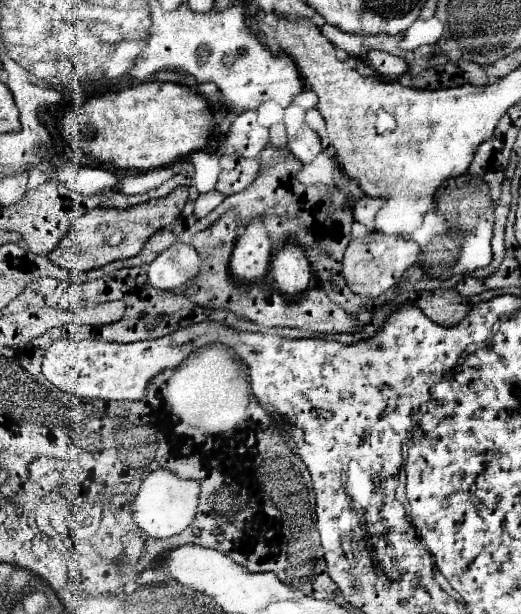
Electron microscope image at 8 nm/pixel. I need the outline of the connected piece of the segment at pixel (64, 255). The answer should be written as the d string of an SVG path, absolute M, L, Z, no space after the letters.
M180 186L164 198L150 200L150 202L144 202L144 204L138 204L138 206L132 206L126 210L94 208L74 220L74 224L66 232L64 240L60 240L60 244L54 248L54 252L48 254L48 258L54 264L58 264L60 268L94 270L94 268L106 266L114 260L136 256L144 248L146 240L156 230L172 224L180 216L186 200L188 200L188 190L184 186Z

